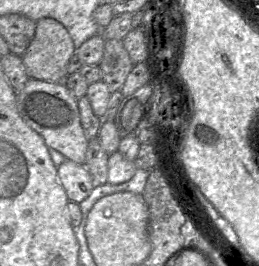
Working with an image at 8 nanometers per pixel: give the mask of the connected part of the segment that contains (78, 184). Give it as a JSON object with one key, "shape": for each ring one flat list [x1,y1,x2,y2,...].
{"shape":[[67,159,58,167,58,178,68,200,77,204,87,199,96,186,85,165]]}

